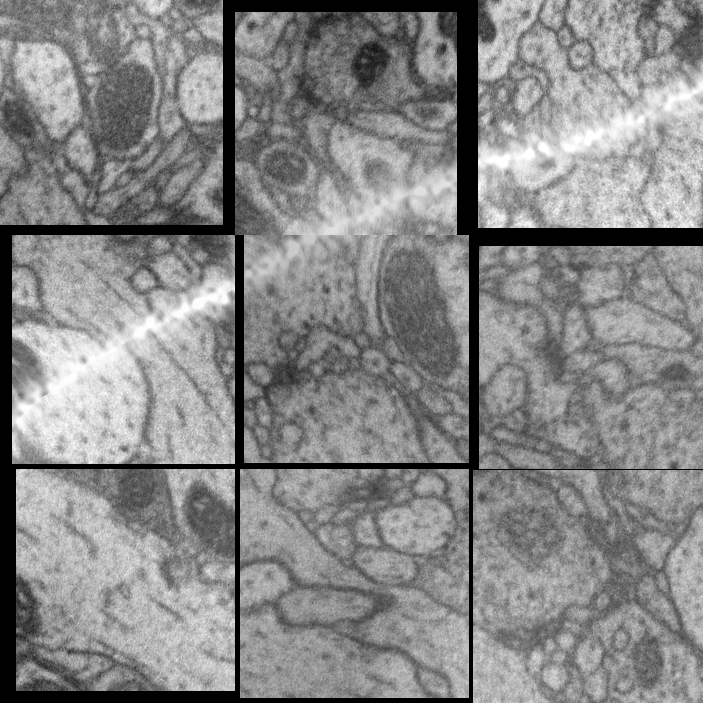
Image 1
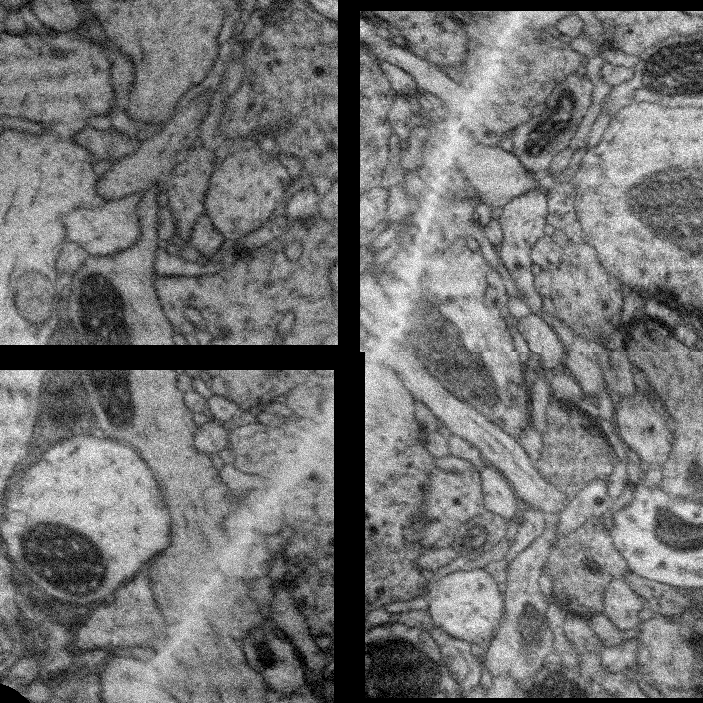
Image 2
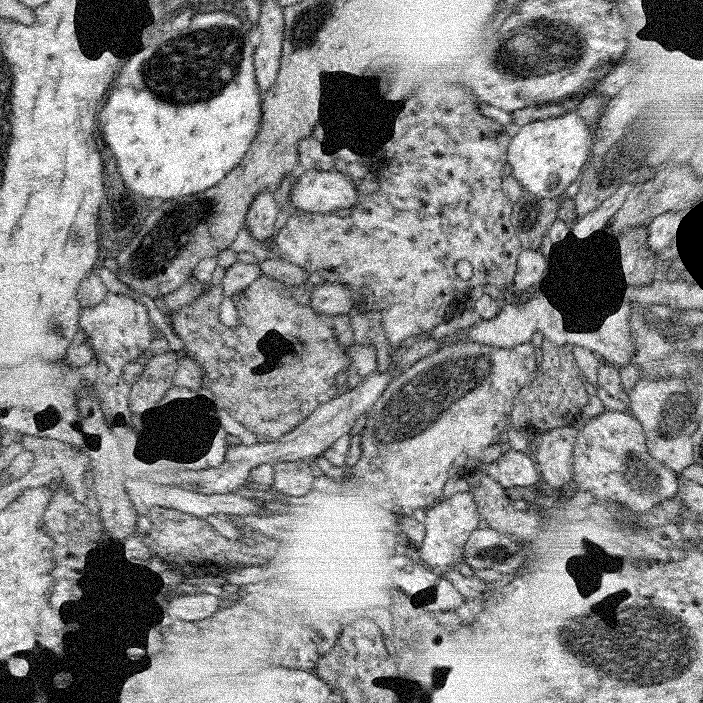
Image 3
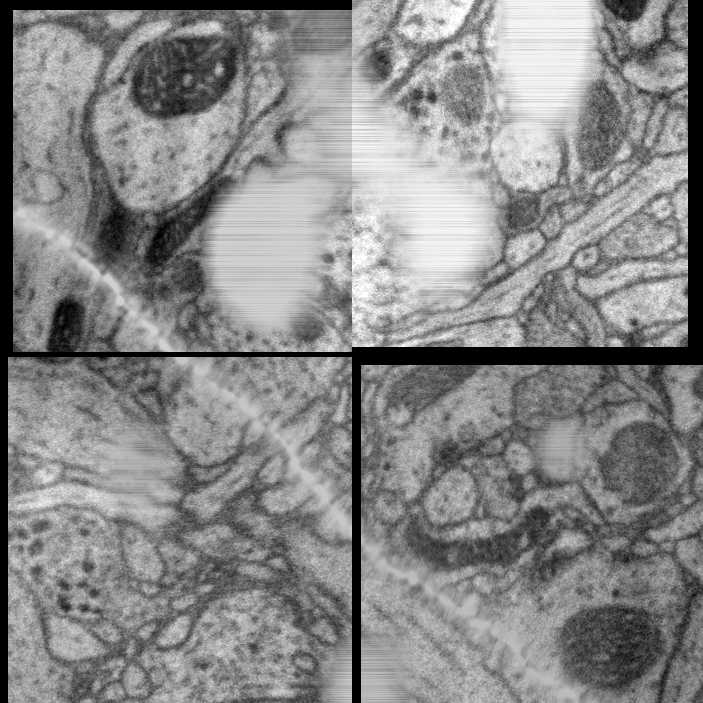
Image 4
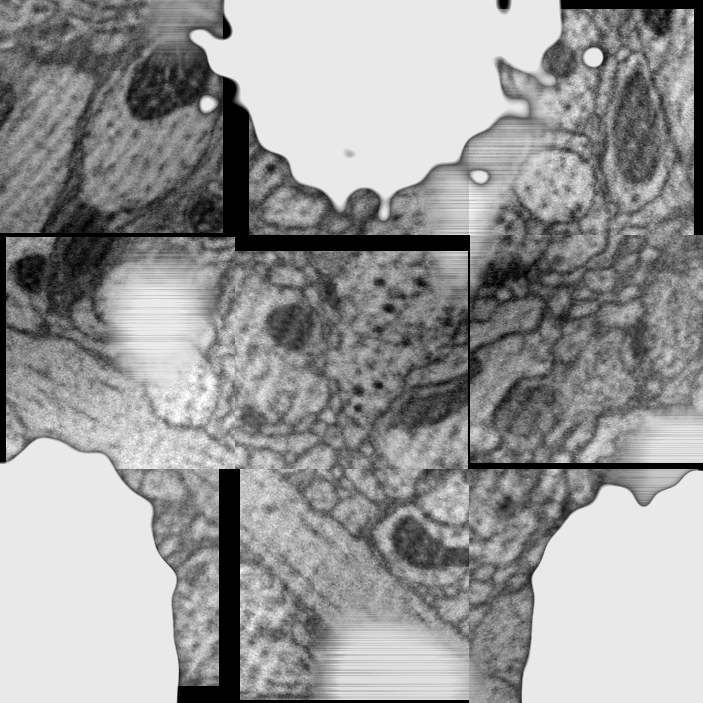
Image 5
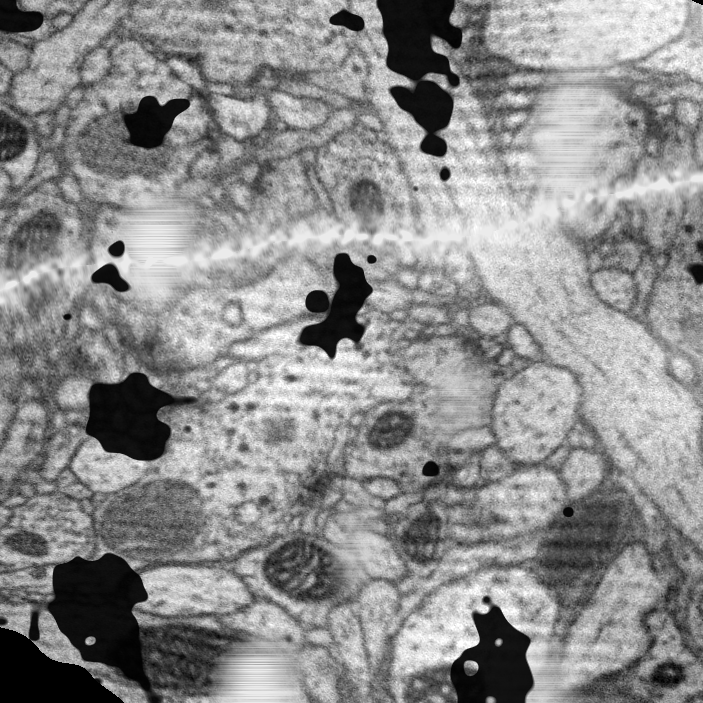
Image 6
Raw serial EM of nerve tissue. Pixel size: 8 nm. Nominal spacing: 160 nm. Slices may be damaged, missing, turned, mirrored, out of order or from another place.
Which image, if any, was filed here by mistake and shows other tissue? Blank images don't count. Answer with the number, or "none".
none

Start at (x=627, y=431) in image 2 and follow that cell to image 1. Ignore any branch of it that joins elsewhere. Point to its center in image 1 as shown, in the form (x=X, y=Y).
(x=526, y=94)

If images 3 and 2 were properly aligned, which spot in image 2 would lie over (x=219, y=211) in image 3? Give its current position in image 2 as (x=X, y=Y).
(x=158, y=440)

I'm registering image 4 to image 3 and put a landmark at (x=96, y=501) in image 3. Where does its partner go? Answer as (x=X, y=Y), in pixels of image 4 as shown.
(x=115, y=527)

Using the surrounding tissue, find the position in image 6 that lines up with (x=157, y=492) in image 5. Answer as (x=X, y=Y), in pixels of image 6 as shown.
(x=608, y=288)

